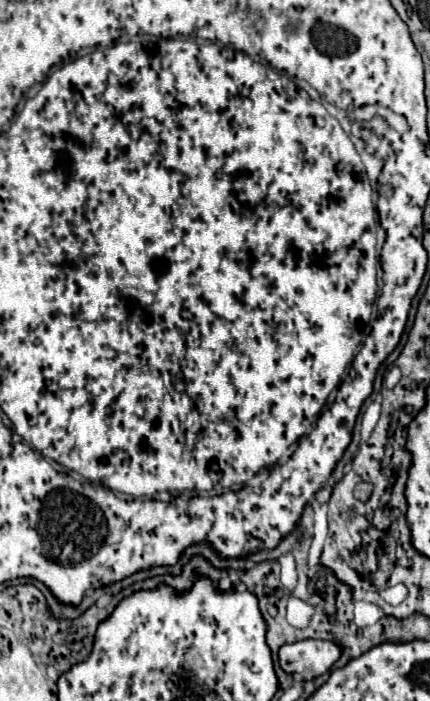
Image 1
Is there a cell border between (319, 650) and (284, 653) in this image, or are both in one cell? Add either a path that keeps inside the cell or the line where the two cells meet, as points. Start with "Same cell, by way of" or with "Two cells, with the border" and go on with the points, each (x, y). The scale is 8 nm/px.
Same cell, by way of (319, 656), (307, 647)

